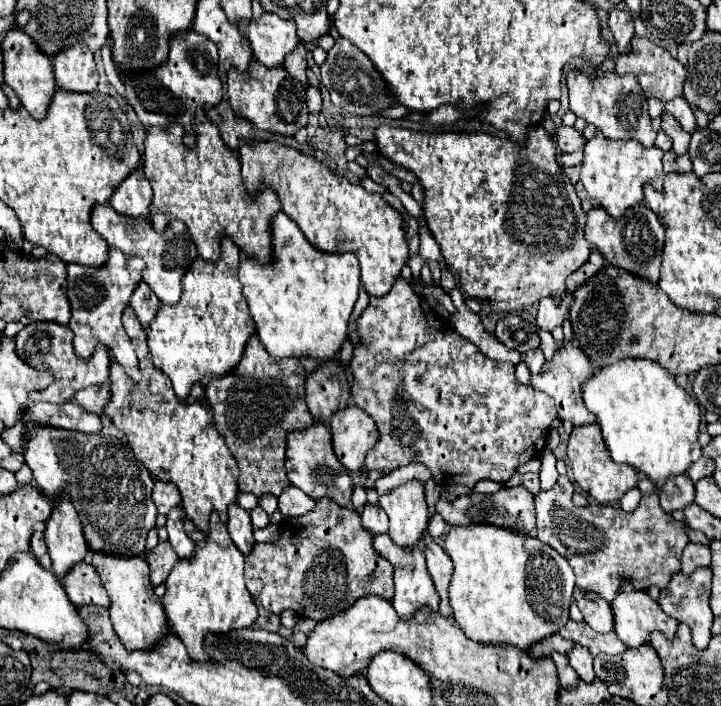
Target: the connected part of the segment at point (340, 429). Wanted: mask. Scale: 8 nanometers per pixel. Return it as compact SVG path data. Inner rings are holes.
M357 406L335 412L329 422L333 434L333 450L341 464L357 474L365 466L365 456L377 444L377 424Z

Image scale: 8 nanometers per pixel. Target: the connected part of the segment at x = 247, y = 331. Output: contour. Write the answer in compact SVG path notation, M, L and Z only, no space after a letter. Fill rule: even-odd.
M225 238L221 242L219 262L205 262L203 258L197 258L187 270L187 274L183 276L181 300L175 306L161 304L153 324L147 330L147 344L153 356L153 364L171 378L173 390L177 398L181 400L189 396L193 384L205 384L209 380L215 380L233 372L233 368L239 364L243 356L249 336L255 334L249 308L245 304L245 298L241 296L241 282L237 280L237 268L239 268L239 248L233 244L233 240Z

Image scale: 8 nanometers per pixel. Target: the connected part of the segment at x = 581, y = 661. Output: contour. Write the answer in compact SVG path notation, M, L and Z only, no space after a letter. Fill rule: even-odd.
M575 644L575 648L569 654L569 662L571 662L573 670L579 674L581 680L585 680L585 682L593 682L595 680L595 674L593 674L593 656L591 656L591 652L587 648Z

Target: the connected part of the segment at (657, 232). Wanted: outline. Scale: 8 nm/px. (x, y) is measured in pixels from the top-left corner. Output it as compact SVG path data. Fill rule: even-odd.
M593 208L587 212L587 226L585 226L587 242L603 254L603 258L627 272L633 272L645 282L657 284L659 282L659 268L661 268L661 254L663 254L663 226L651 208L633 208L631 212L623 214L621 220L611 220L611 216L603 208Z

